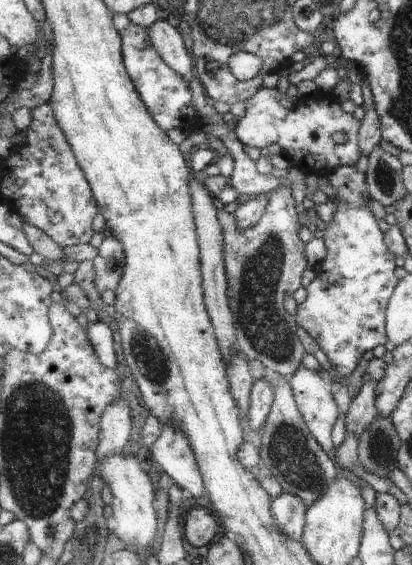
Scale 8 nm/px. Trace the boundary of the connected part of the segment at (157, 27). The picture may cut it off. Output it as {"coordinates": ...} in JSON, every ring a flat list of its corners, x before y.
{"coordinates":[[159,17,150,27,148,31,153,42,153,46,157,52,163,56,167,64,181,74,181,78,185,78,187,82,193,80,193,68,195,68,195,61,185,42,181,32,174,28,163,17]]}

